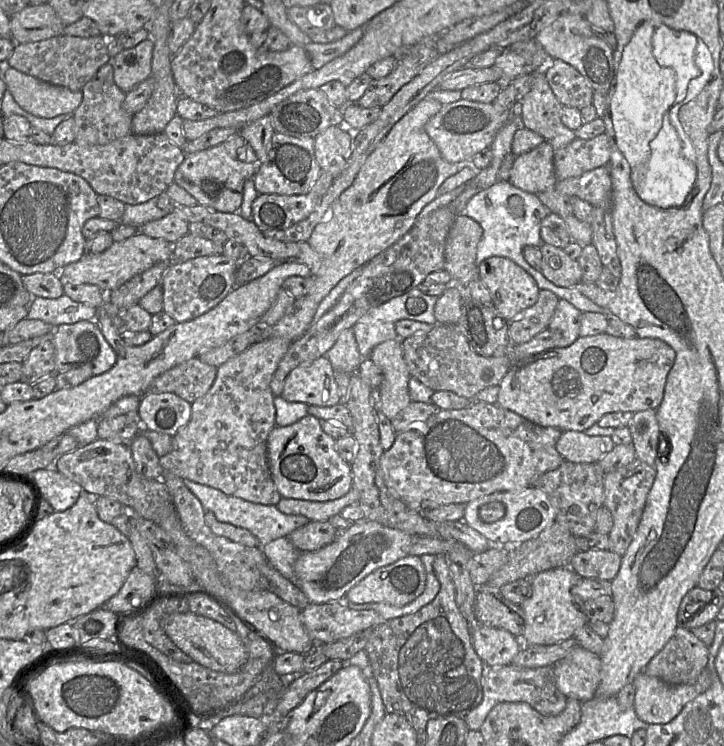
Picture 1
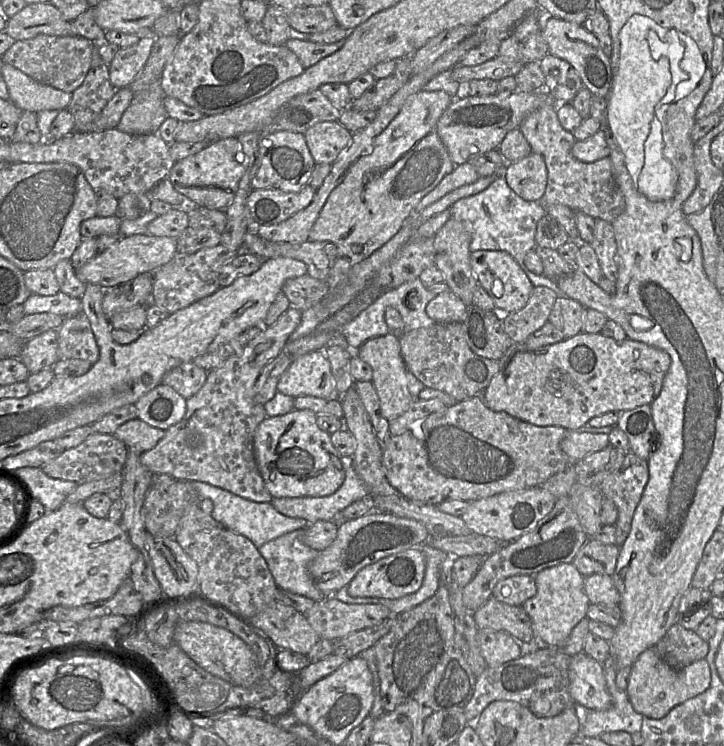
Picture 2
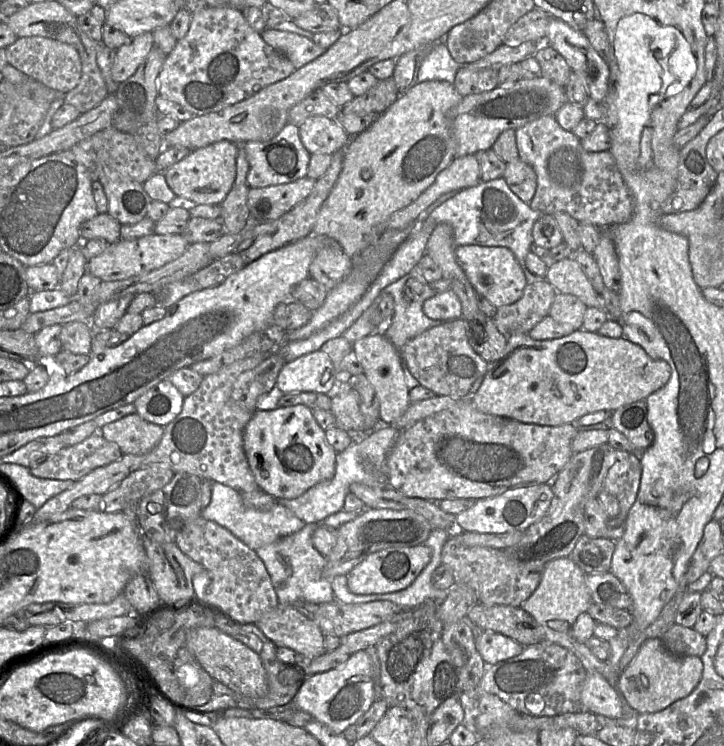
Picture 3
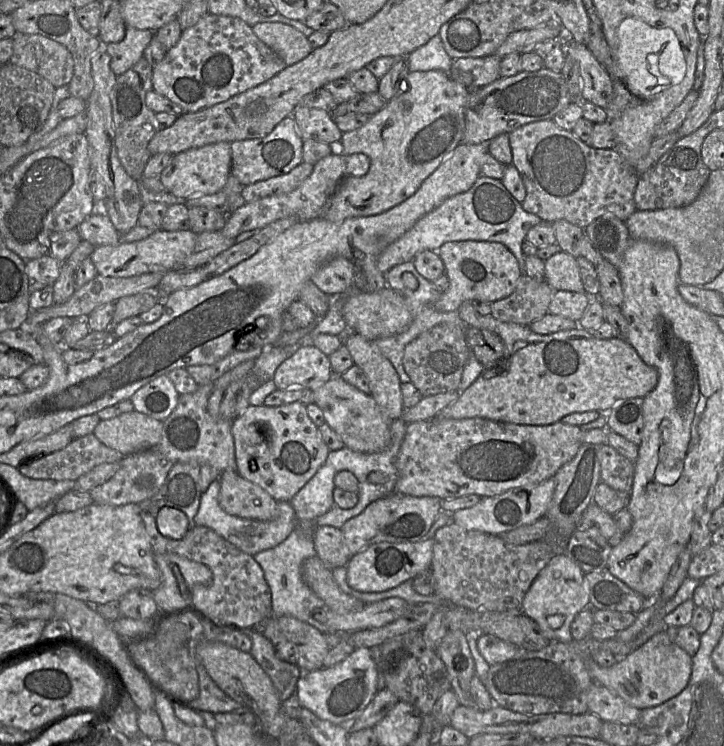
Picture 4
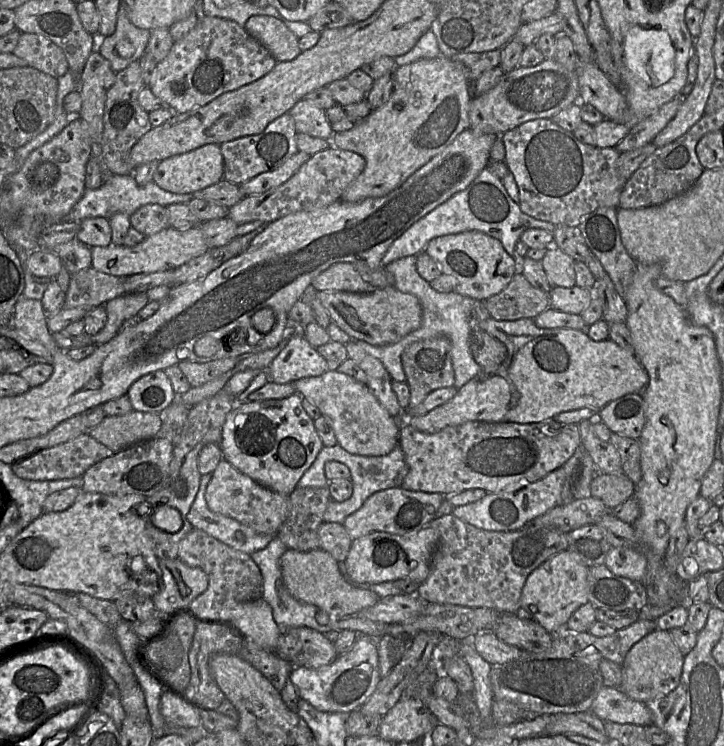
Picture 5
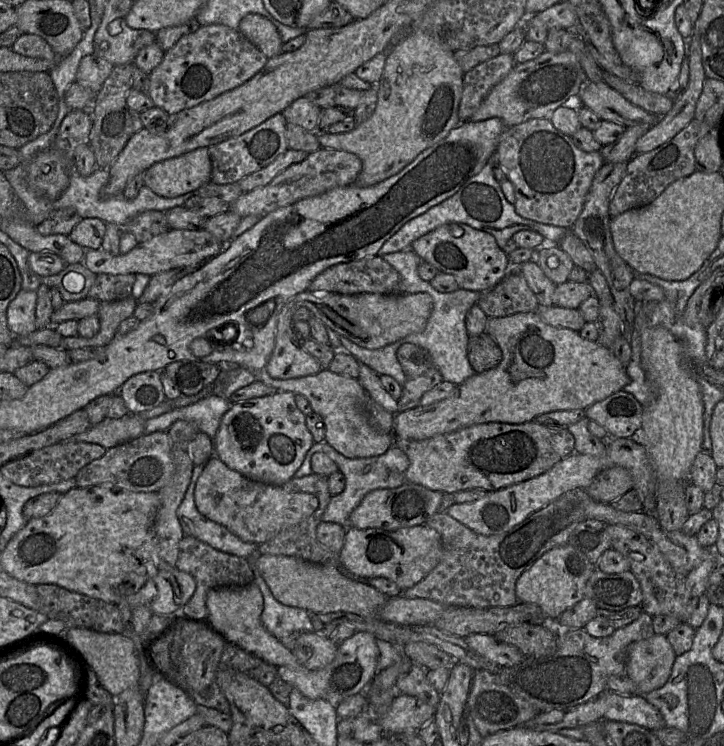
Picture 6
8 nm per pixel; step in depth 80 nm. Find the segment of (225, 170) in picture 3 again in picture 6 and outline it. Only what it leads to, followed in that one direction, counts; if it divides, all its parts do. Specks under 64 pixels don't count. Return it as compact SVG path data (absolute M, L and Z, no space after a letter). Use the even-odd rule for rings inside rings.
M207 147L158 162L144 172L144 185L159 196L172 198L210 182L211 160Z

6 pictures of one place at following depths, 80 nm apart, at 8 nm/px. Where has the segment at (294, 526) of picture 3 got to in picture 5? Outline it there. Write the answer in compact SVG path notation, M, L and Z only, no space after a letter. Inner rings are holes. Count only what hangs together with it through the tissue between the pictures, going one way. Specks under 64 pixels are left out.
M211 474L201 475L195 500L187 514L194 529L200 529L227 546L251 555L264 549L275 535L256 533L252 528L224 515L212 512L206 503L205 492Z

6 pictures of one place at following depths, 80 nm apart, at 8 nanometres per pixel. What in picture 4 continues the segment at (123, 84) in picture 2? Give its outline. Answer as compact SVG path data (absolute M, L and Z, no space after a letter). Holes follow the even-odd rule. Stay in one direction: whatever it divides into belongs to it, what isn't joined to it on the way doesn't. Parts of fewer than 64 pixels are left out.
M126 26L125 38L118 43L102 45L111 57L110 68L116 76L128 71L144 54L154 36L151 30L139 30Z

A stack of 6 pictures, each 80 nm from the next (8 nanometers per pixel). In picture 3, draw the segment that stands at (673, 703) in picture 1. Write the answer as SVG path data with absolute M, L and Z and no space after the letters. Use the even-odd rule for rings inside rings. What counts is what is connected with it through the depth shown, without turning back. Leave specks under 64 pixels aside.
M652 638L640 647L628 666L618 674L615 688L637 713L655 713L691 694L700 682L702 672L700 657L674 655L666 649L661 638Z

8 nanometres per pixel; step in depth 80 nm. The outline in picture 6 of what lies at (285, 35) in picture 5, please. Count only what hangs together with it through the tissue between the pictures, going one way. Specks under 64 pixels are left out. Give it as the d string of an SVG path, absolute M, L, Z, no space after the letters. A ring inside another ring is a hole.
M247 14L239 23L239 32L268 58L283 52L283 42L277 28L259 14Z

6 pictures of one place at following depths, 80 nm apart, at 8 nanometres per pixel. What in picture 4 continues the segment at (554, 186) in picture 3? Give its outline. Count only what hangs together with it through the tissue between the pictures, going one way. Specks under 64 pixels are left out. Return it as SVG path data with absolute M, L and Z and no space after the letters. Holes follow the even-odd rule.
M551 120L525 124L509 133L512 164L518 169L526 188L526 198L521 203L525 211L539 216L543 222L566 220L584 229L595 219L613 214L623 222L635 212L635 188L639 175L614 148L597 149L586 144L573 132L558 127Z

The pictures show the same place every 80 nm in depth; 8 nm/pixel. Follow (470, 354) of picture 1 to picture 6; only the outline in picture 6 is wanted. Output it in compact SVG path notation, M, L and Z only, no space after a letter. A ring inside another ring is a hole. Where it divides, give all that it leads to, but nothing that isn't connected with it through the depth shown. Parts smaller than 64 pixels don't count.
M403 344L397 350L397 359L406 376L398 411L403 412L420 405L422 396L444 381L430 353L415 344Z

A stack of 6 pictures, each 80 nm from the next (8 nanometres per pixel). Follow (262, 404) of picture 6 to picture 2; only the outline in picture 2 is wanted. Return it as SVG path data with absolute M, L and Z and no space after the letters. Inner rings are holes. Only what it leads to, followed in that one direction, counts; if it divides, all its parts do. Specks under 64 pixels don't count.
M293 409L284 415L267 416L259 424L254 434L254 456L273 498L328 496L340 488L345 471L330 435L319 428L311 410Z

